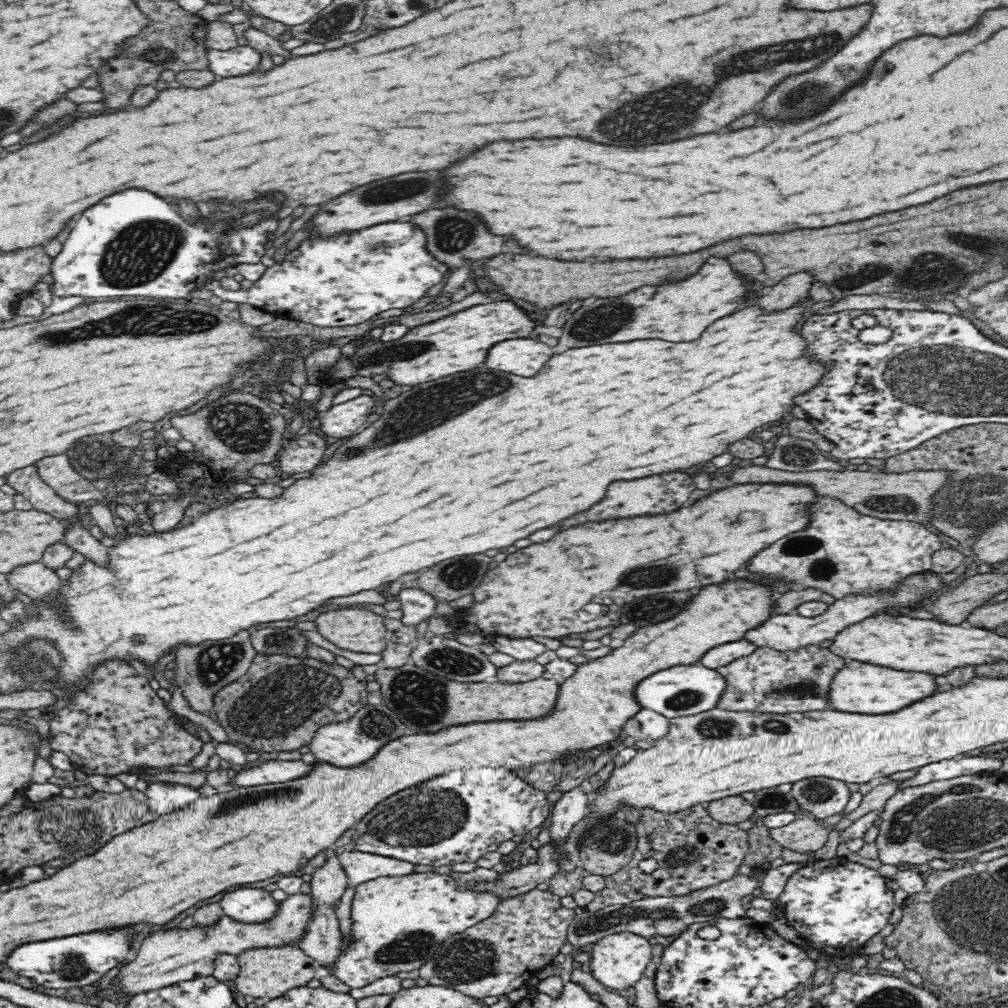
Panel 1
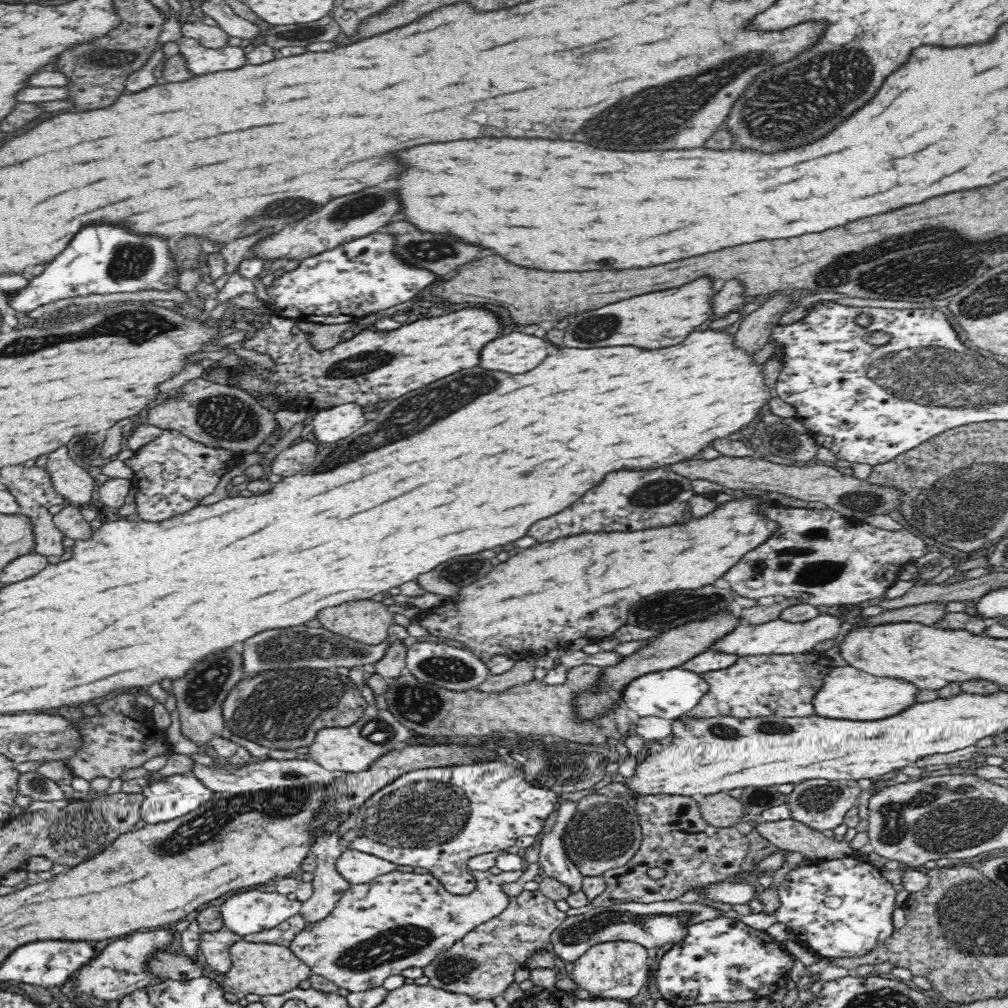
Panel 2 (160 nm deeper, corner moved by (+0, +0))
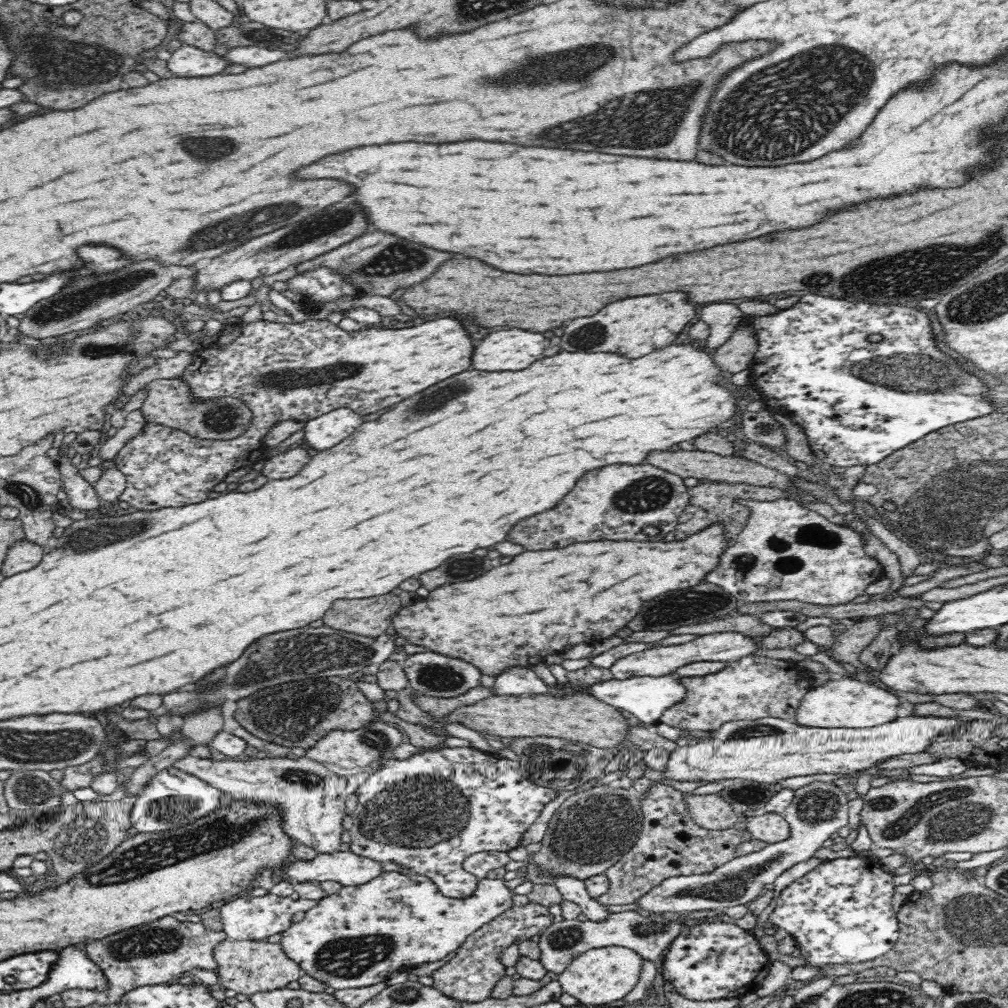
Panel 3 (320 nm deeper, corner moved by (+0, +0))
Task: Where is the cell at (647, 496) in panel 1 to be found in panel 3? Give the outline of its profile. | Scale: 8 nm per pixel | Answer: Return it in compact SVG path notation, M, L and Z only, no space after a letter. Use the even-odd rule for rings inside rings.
M648 464L638 466L602 466L602 470L592 470L578 480L578 486L554 506L554 510L546 510L542 514L534 514L528 520L518 522L508 534L508 542L520 544L526 550L554 550L564 548L574 542L592 542L592 540L638 540L646 542L648 538L642 533L642 526L654 524L660 528L660 536L664 538L678 524L678 516L682 514L689 502L688 487L683 479L676 474L670 474L658 467Z

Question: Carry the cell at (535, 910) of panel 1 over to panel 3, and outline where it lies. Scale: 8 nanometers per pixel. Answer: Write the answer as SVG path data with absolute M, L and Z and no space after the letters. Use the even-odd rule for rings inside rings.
M530 902L526 906L512 906L493 921L487 922L482 928L466 937L457 954L442 968L433 972L433 987L450 999L458 999L460 1002L482 1002L490 996L490 990L494 984L505 976L505 966L500 962L498 954L506 950L512 942L518 938L530 940L534 934L544 932L552 924L552 914L548 907Z

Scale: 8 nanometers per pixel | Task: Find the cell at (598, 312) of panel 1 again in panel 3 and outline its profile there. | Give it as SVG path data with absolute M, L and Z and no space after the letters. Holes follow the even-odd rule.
M682 292L652 294L642 298L626 298L620 302L608 304L594 316L570 320L562 334L562 350L566 352L616 352L626 358L640 358L652 350L672 344L682 328L696 318L696 304L686 300Z

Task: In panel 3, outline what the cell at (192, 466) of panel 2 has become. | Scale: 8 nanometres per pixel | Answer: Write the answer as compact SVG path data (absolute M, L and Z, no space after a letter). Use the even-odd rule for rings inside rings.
M440 318L440 320L432 320L432 322L426 322L426 324L420 324L420 326L414 326L414 328L404 328L404 330L380 330L380 328L369 327L366 330L359 330L357 332L350 331L345 332L345 330L340 329L335 323L330 323L327 319L325 320L305 320L301 323L279 323L270 322L268 320L257 320L248 323L239 324L228 324L226 328L223 328L223 334L230 334L233 331L240 331L240 336L238 336L233 342L226 345L212 344L212 346L206 346L202 344L199 346L193 354L192 364L188 364L182 372L182 376L178 379L186 382L188 389L190 389L190 397L199 403L200 401L207 401L210 399L217 399L220 397L234 397L242 402L244 405L252 411L252 420L250 424L246 426L246 430L236 436L236 438L230 438L230 440L202 440L201 438L196 438L195 436L190 436L187 432L180 430L179 428L170 428L169 426L164 426L162 424L156 424L155 422L146 422L142 432L136 434L134 438L130 438L120 450L118 450L115 456L115 465L120 469L126 478L126 488L124 492L118 496L118 501L124 500L128 502L130 506L138 508L140 510L158 510L160 508L166 508L168 506L180 507L186 506L186 504L196 504L196 502L204 502L208 498L208 493L212 491L212 488L216 484L220 484L225 480L225 477L232 470L238 470L239 468L246 468L250 465L259 465L263 461L264 452L264 437L268 434L268 431L277 423L285 420L293 420L296 422L307 423L310 419L318 418L322 414L326 414L331 410L350 408L358 414L372 414L372 412L378 412L382 408L388 408L392 404L398 404L422 390L426 390L428 386L434 386L454 374L460 374L464 370L470 368L470 358L472 358L472 340L470 336L466 334L466 330L462 328L462 324L456 320L456 318Z

